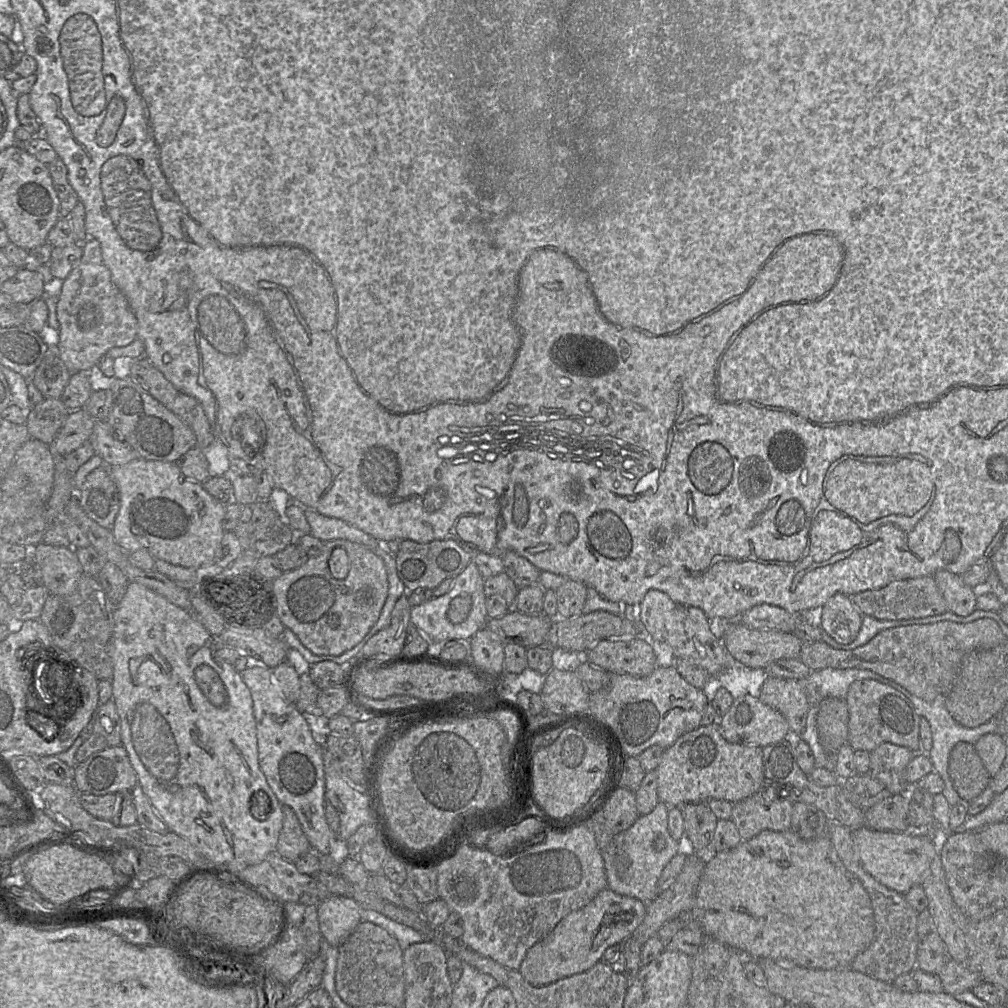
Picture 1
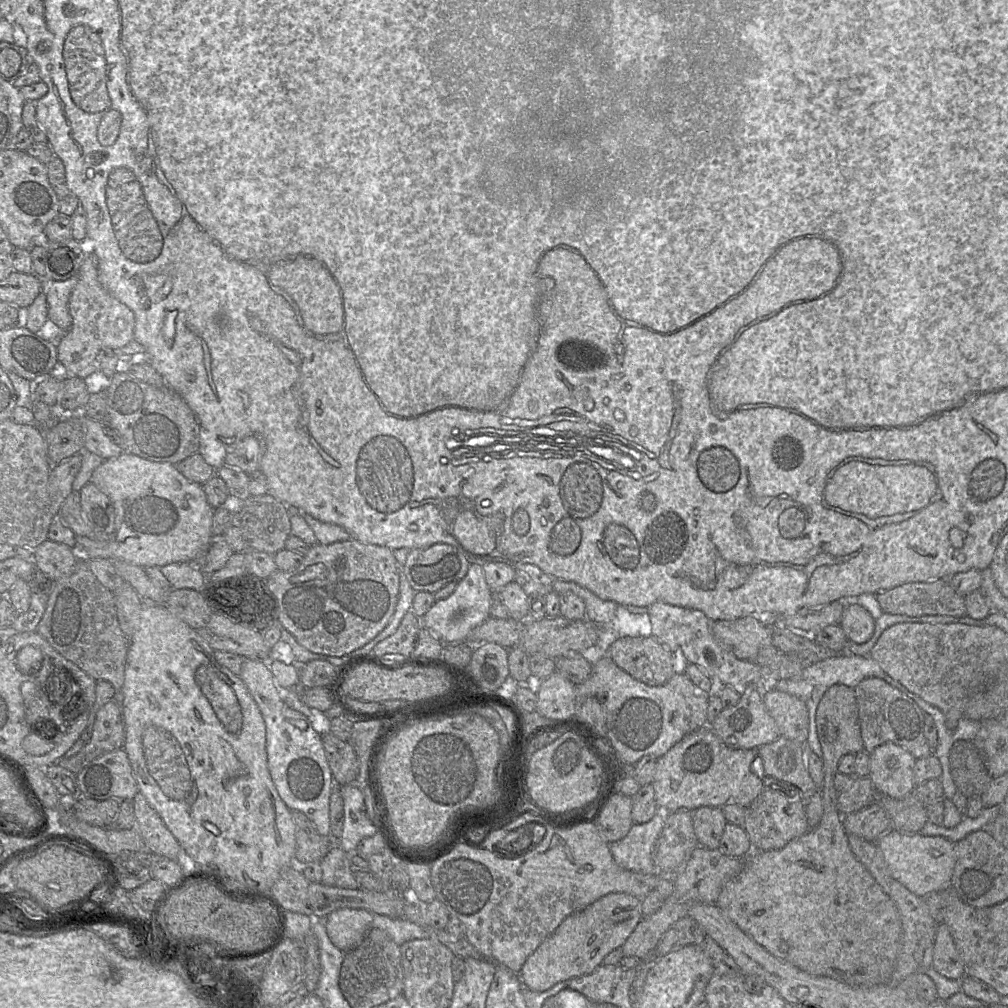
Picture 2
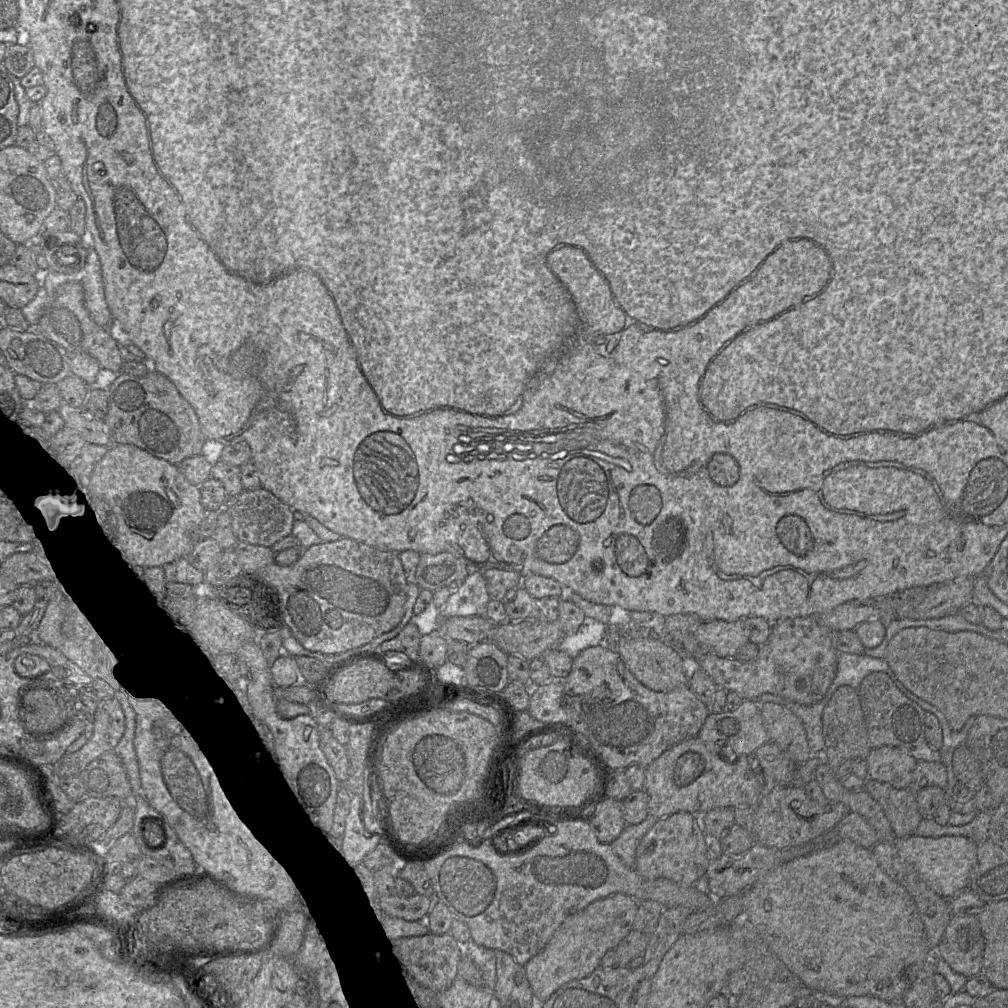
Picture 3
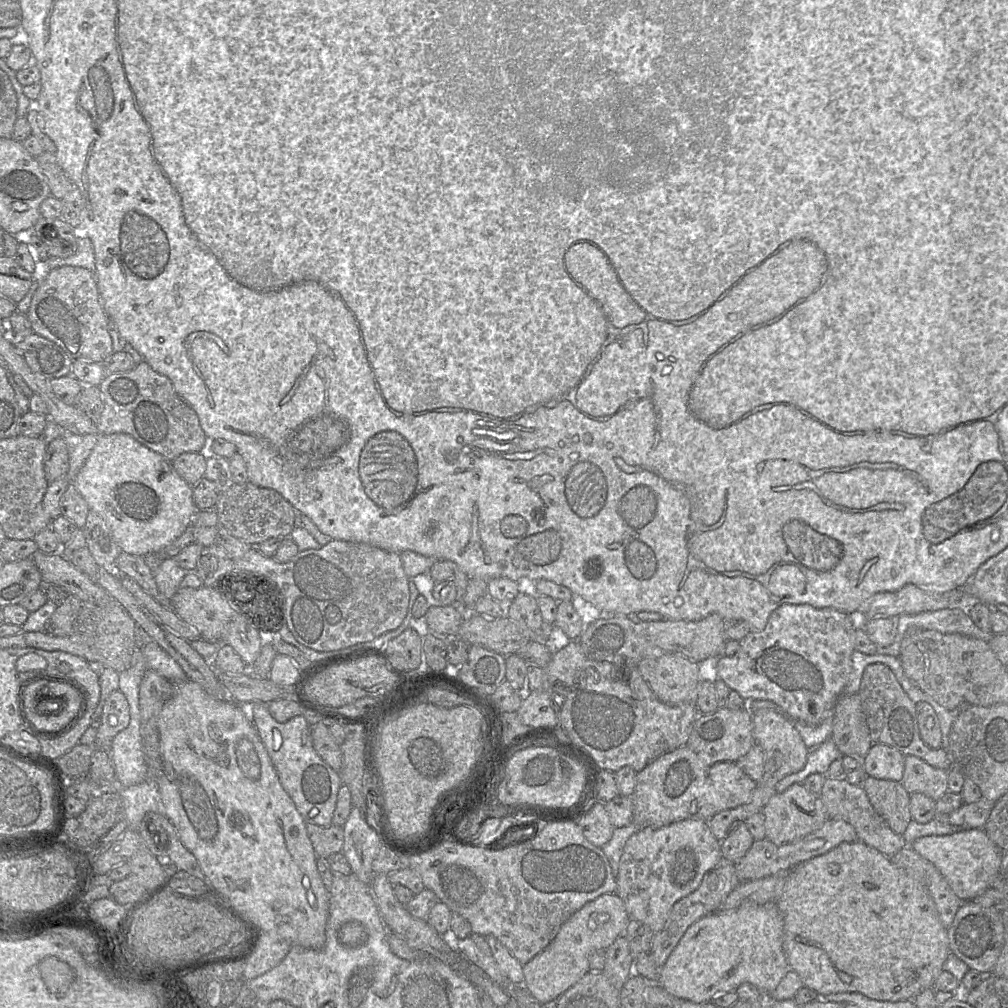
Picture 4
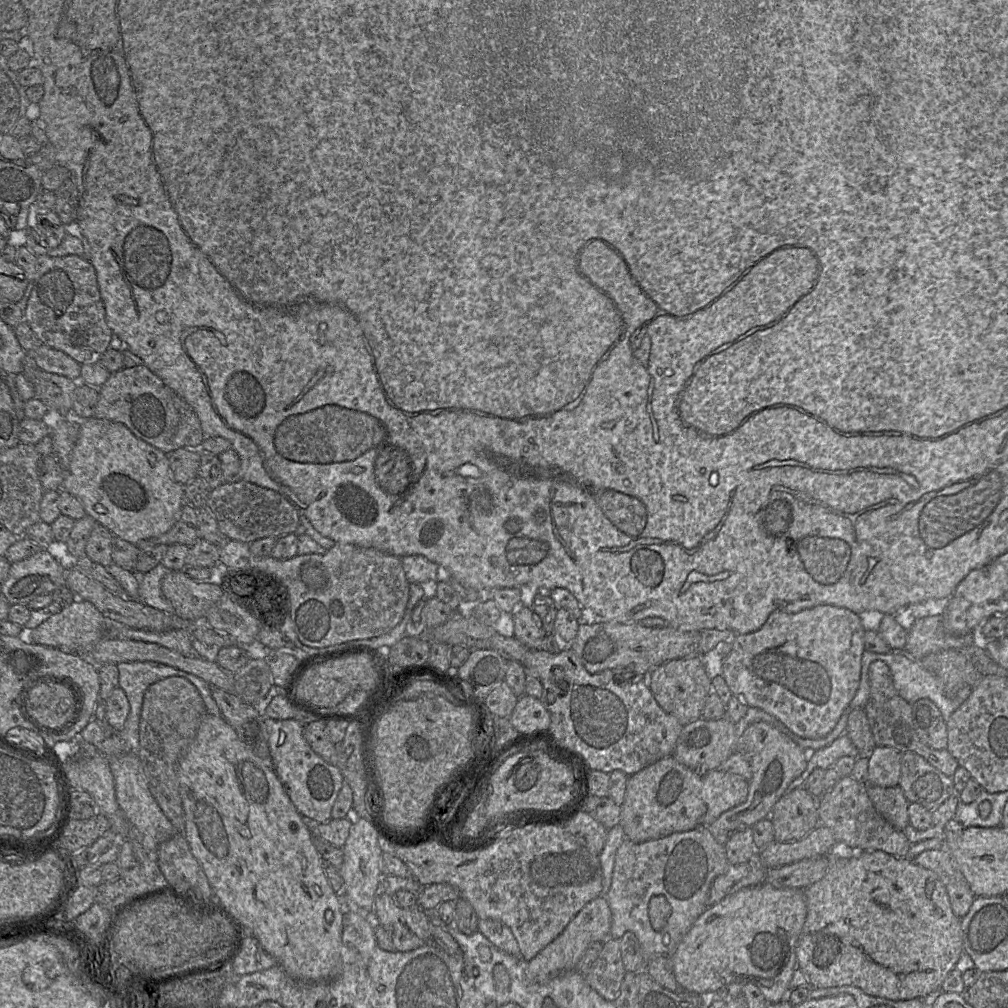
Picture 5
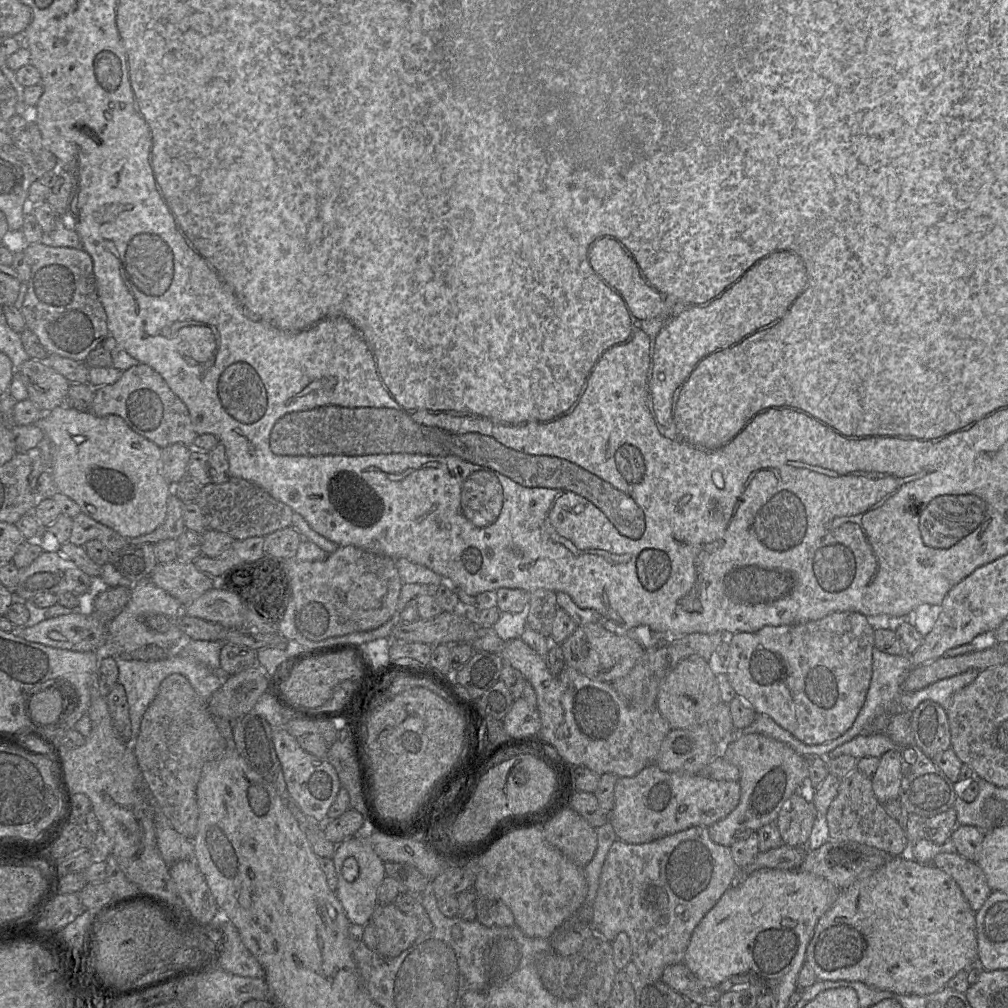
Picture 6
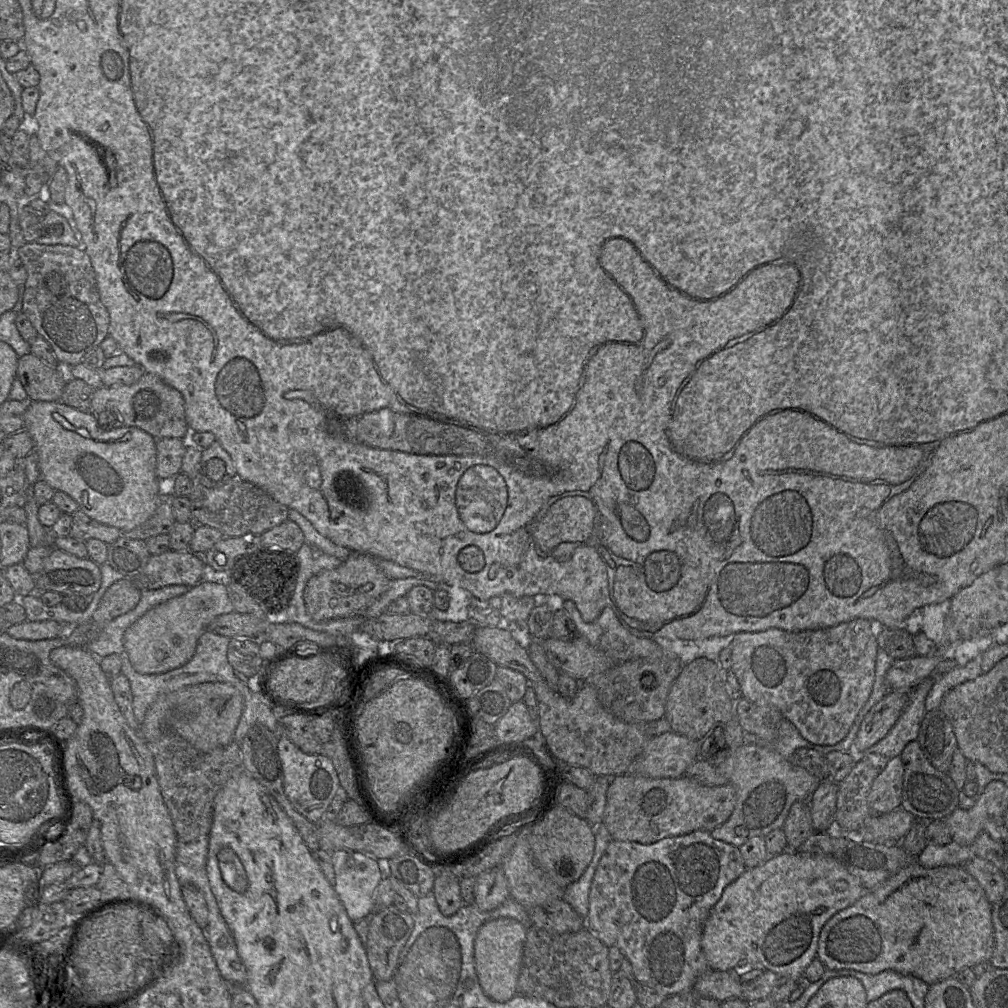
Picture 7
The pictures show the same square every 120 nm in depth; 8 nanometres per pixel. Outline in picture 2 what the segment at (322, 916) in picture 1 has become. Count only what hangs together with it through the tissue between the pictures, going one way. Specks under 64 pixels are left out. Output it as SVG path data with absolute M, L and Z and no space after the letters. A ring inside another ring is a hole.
M341 908L328 914L324 923L332 944L344 953L354 950L372 928L373 914L364 909Z

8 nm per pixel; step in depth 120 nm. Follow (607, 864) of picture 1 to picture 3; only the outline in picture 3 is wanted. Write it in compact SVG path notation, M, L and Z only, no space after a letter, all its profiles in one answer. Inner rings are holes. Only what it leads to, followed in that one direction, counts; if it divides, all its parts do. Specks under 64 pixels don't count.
M648 816L639 824L626 825L621 834L610 843L612 851L627 867L634 868L637 845L657 820L655 817Z

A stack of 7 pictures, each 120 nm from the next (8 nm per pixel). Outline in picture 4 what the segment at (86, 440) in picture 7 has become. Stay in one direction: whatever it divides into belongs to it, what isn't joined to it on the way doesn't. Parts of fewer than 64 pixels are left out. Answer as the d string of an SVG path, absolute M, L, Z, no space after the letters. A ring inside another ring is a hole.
M98 434L98 441L91 455L76 479L70 483L85 499L89 509L104 519L121 551L131 555L144 557L161 552L192 525L198 512L193 501L193 487L178 475L172 461L150 450L128 434Z

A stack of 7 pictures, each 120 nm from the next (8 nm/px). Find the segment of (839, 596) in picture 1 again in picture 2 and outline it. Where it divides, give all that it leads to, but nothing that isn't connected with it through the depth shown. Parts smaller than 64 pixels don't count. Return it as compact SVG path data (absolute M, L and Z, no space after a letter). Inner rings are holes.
M845 601L842 617L838 624L844 631L847 640L854 643L865 643L875 630L875 619L857 601Z

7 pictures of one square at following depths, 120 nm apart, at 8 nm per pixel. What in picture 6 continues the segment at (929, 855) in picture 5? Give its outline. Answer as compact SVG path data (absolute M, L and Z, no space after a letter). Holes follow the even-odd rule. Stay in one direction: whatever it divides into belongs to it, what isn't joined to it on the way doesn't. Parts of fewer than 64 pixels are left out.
M957 852L939 853L933 859L932 864L949 874L956 881L974 912L977 912L983 906L992 893L979 865Z

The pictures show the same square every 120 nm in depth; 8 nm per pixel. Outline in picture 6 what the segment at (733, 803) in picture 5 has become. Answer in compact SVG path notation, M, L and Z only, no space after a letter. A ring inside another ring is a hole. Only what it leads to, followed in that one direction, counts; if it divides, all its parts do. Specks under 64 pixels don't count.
M652 763L633 777L617 779L614 807L608 816L608 822L618 840L628 844L644 844L691 827L709 827L731 813L739 800L738 781L663 771Z

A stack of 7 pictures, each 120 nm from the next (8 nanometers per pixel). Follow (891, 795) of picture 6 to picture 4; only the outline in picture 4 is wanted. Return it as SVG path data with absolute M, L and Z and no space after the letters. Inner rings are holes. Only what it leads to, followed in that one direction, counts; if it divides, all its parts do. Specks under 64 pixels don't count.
M873 743L863 759L867 776L901 782L904 775L905 756L885 744Z

